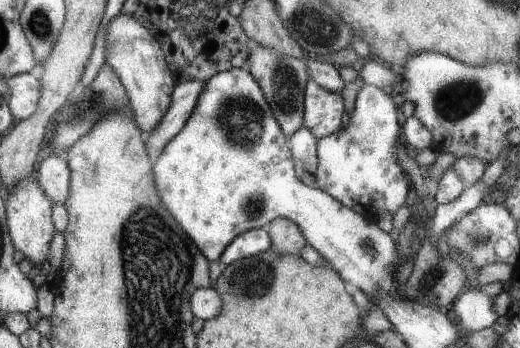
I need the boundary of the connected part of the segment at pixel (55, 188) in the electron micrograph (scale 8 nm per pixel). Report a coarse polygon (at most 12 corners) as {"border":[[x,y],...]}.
{"border":[[58,155],[38,163],[37,180],[51,204],[65,204],[70,172]]}

